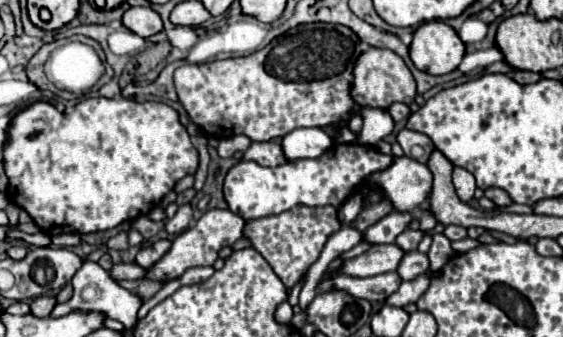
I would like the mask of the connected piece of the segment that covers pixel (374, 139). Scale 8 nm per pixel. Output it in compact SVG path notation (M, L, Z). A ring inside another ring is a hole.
M364 108L364 110L360 110L360 114L364 116L364 126L362 126L362 132L358 134L358 142L364 146L368 146L368 144L376 146L394 128L394 120L386 110Z

